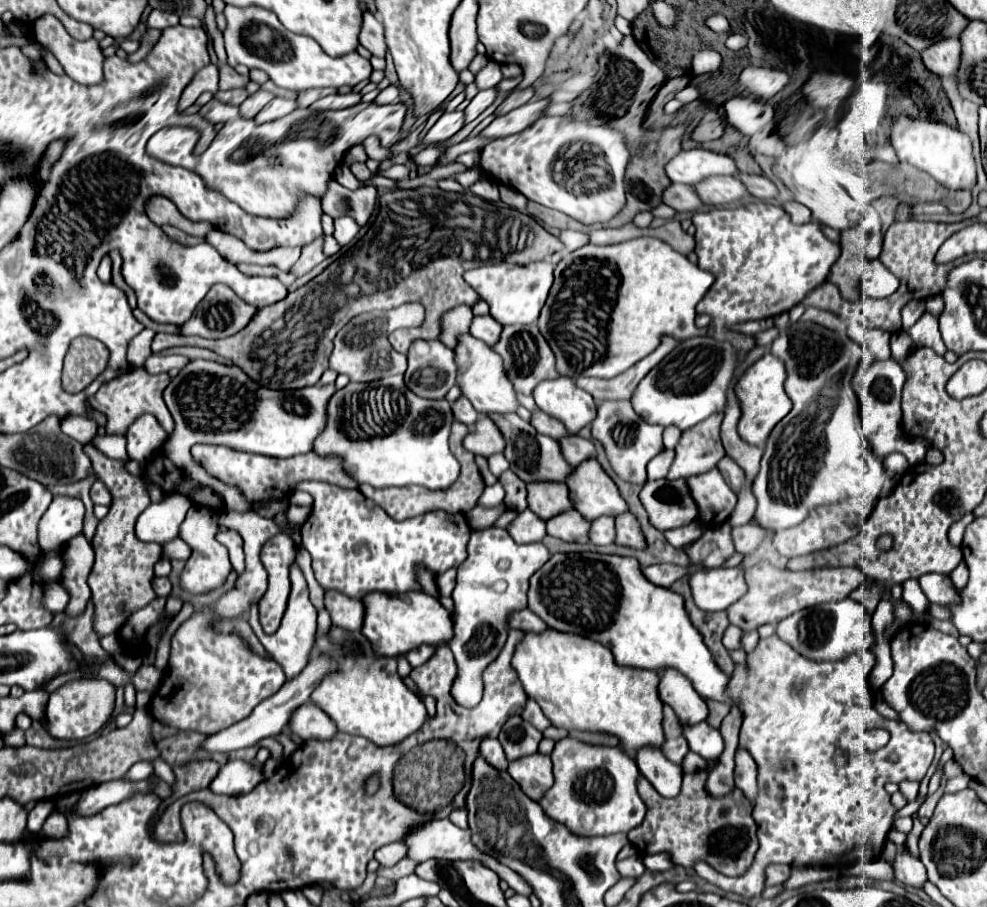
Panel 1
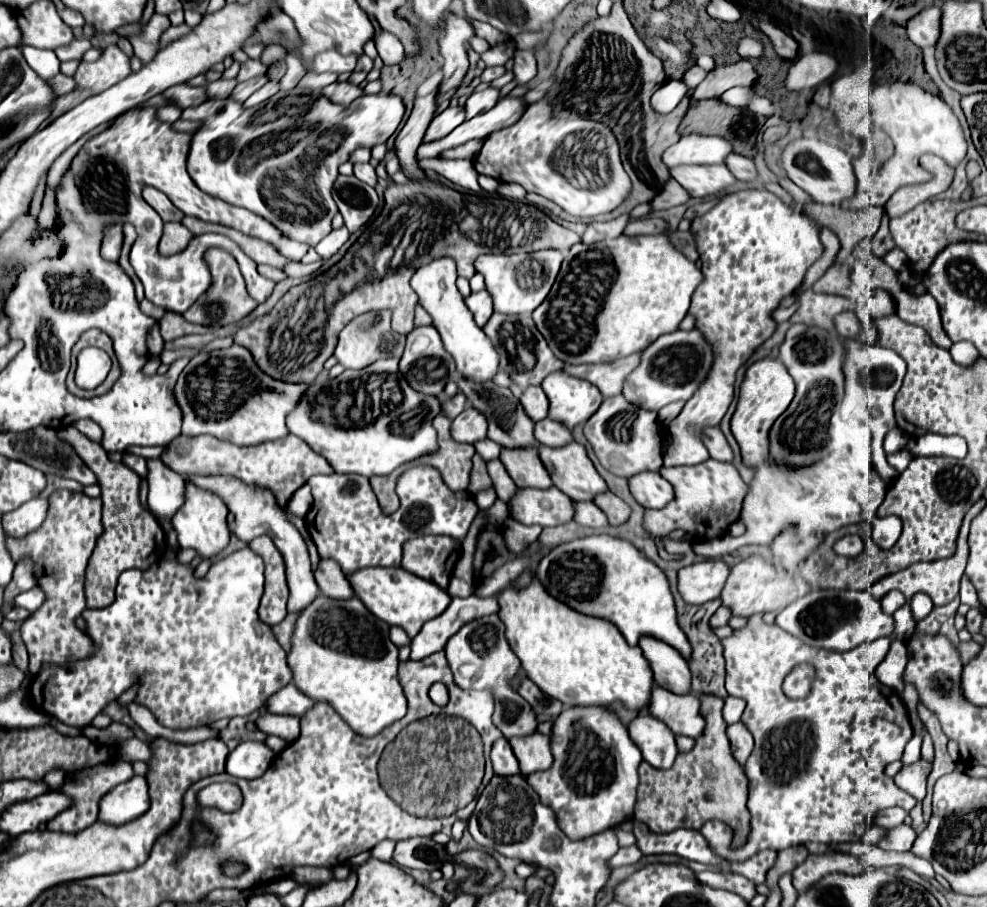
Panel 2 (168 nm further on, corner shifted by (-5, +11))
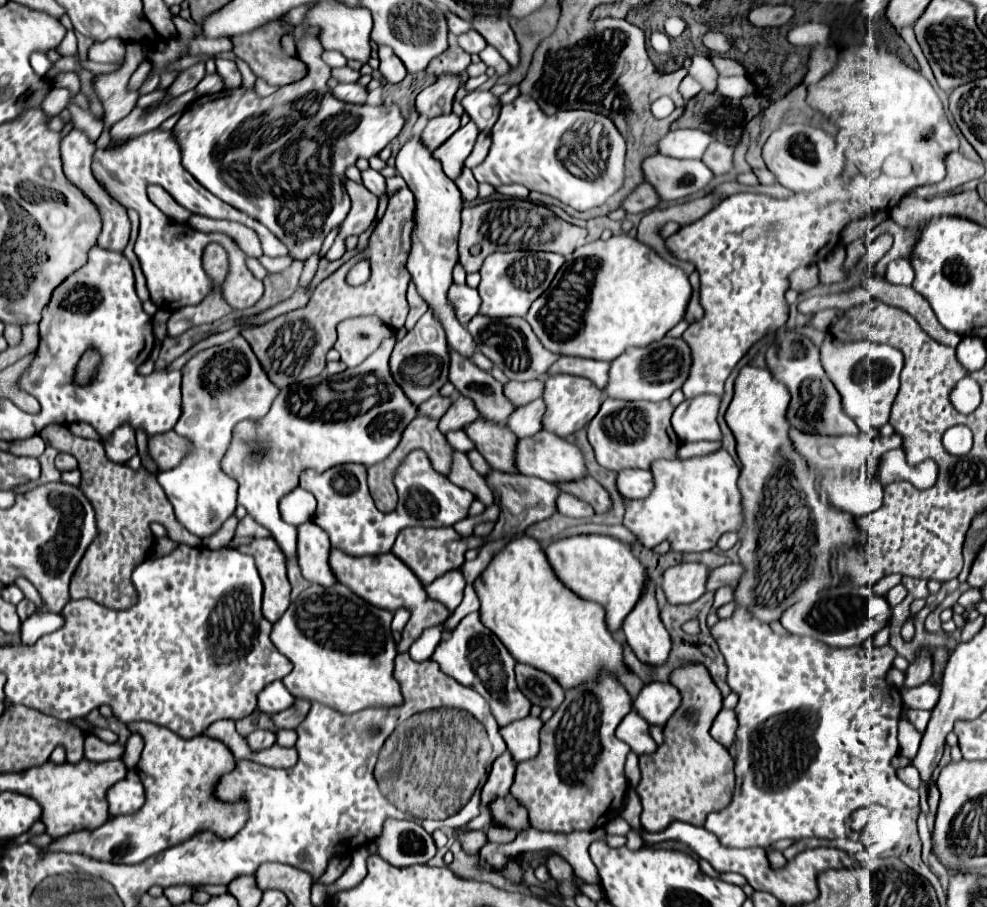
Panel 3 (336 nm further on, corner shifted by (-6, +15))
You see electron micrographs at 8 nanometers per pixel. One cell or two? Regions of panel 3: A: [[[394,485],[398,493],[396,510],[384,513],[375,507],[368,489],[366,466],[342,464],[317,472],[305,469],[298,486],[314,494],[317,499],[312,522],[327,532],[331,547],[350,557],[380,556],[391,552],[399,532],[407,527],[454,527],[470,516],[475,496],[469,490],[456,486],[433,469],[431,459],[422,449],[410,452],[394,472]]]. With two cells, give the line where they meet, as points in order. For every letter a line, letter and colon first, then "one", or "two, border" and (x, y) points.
A: one

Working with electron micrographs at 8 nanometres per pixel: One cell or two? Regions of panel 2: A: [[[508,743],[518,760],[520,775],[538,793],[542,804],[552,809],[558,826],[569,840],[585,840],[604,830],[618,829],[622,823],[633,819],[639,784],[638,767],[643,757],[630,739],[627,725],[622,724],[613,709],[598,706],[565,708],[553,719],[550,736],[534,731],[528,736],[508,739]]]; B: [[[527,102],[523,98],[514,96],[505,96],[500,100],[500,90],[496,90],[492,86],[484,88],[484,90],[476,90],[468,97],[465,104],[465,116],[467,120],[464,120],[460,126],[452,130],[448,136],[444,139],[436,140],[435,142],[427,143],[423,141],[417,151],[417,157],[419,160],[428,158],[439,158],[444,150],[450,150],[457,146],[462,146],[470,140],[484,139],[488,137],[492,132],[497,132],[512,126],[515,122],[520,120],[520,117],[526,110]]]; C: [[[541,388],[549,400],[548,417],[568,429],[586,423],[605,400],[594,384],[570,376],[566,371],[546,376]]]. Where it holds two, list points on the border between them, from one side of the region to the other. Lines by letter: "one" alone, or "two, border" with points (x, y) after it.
A: two, border (549, 736), (552, 756), (551, 764), (544, 770), (533, 771), (522, 776)
B: two, border (499, 98), (491, 108), (467, 119)
C: one

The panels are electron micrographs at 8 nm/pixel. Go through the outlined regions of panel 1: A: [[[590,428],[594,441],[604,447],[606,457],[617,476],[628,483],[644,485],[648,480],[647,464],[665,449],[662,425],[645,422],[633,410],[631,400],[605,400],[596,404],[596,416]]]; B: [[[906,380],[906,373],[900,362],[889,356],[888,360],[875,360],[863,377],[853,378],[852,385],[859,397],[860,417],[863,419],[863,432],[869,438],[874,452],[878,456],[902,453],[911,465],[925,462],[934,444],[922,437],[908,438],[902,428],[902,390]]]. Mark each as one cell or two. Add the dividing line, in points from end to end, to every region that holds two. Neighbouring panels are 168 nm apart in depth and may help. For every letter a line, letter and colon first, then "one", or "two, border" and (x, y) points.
A: one
B: one

